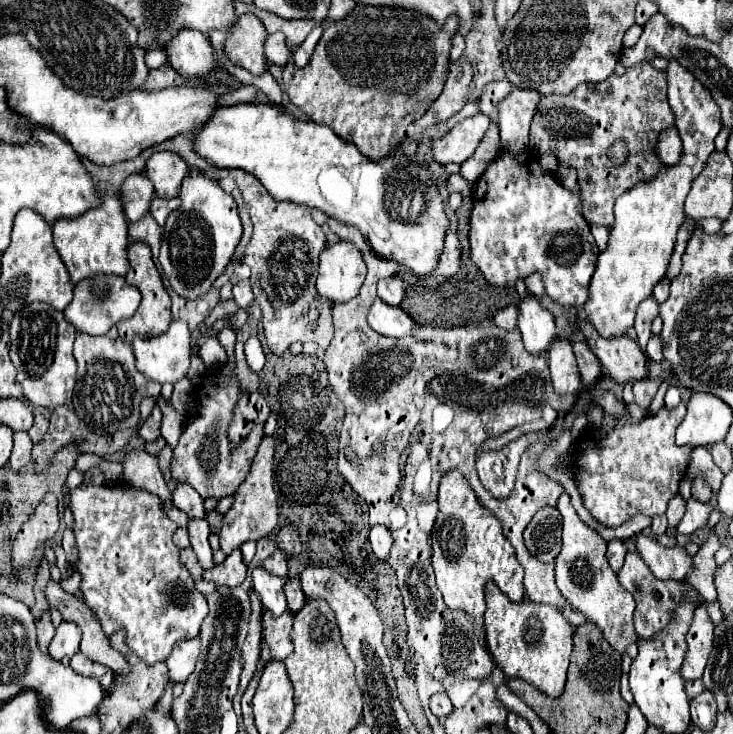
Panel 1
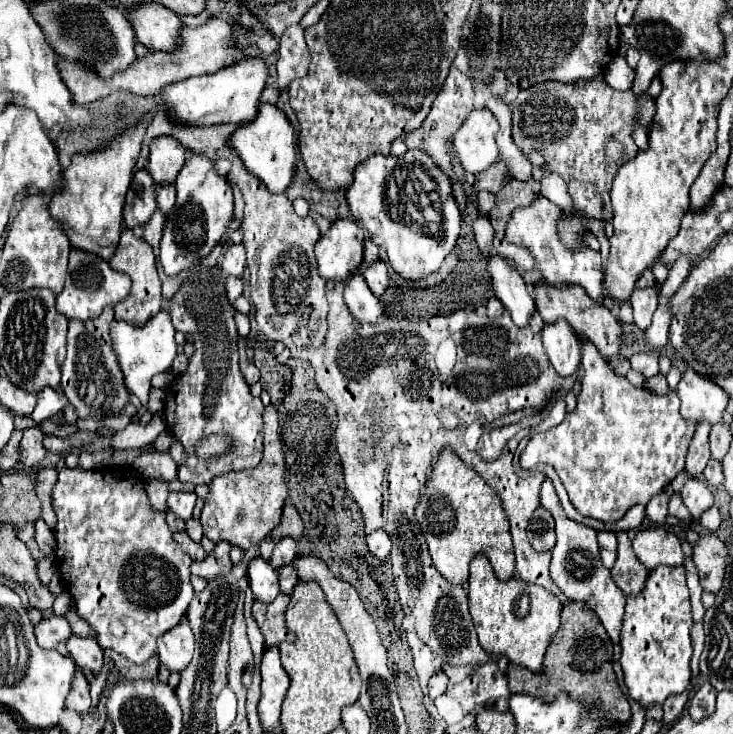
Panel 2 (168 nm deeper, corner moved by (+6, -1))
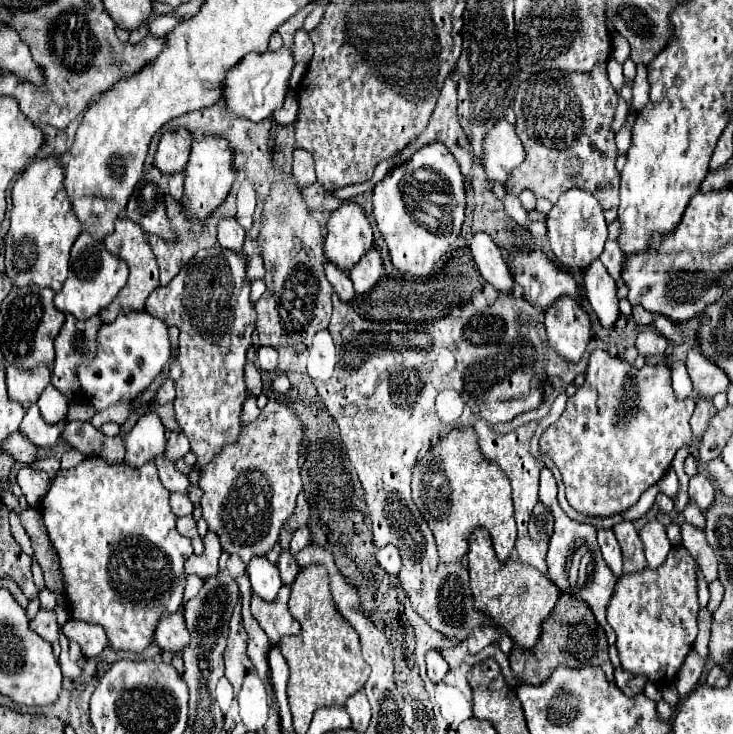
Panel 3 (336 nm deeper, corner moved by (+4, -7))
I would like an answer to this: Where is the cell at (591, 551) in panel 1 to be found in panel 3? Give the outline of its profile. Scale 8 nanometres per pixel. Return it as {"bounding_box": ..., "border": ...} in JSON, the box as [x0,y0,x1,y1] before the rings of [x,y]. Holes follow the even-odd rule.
{"bounding_box":[540,468,618,646],"border":[[[544,468],[540,474],[540,502],[546,508],[550,508],[554,514],[554,534],[550,538],[550,548],[548,548],[548,556],[546,556],[548,558],[548,576],[558,586],[560,592],[578,596],[580,600],[584,600],[590,606],[598,624],[604,628],[604,632],[608,636],[608,644],[614,646],[616,636],[614,636],[614,630],[606,622],[606,608],[608,608],[608,602],[614,594],[614,586],[616,586],[618,578],[612,574],[612,570],[602,560],[600,548],[596,544],[596,528],[592,528],[590,524],[580,524],[580,522],[570,520],[564,514],[564,510],[560,508],[560,504],[556,500],[556,492],[558,492],[558,486],[556,486],[554,476],[548,468]],[[574,564],[578,566],[578,574],[572,580],[570,568],[574,568]]]}

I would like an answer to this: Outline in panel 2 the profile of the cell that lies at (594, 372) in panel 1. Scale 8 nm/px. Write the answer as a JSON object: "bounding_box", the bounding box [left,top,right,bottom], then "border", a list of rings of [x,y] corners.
{"bounding_box":[520,342,696,524],"border":[[[584,342],[582,346],[582,368],[582,390],[578,394],[576,410],[566,414],[566,418],[548,432],[532,434],[528,446],[520,454],[520,464],[522,468],[534,468],[538,462],[552,464],[574,508],[584,516],[610,524],[620,520],[630,506],[646,504],[652,496],[662,492],[680,470],[684,470],[684,458],[696,424],[682,418],[676,390],[654,394],[646,388],[632,386],[628,378],[618,376],[610,368],[608,360],[602,358],[592,342]]]}

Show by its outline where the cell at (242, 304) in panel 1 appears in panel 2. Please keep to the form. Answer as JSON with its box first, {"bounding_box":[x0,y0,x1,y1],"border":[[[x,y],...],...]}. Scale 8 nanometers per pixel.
{"bounding_box":[222,244,246,276],"border":[[[228,244],[228,250],[222,260],[222,270],[226,276],[242,276],[246,264],[246,250],[242,244]]]}

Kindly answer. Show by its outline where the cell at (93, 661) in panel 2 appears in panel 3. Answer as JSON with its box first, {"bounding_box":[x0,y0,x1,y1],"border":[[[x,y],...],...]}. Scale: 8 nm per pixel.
{"bounding_box":[62,618,108,658],"border":[[[72,618],[62,626],[62,634],[68,640],[74,640],[80,644],[84,658],[96,658],[108,646],[108,638],[104,636],[102,628],[96,628],[90,624],[80,624]]]}

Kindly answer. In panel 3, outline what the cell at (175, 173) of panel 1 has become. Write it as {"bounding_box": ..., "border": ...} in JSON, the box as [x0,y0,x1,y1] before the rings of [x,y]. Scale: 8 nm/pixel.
{"bounding_box":[154,130,192,176],"border":[[[188,130],[164,132],[154,156],[154,166],[168,176],[182,172],[190,156],[190,144],[192,136],[188,134]]]}

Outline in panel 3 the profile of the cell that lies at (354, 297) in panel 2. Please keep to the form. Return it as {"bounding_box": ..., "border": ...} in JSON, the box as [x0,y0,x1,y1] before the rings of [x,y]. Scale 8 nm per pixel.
{"bounding_box":[324,262,356,304],"border":[[[328,262],[324,264],[324,270],[326,270],[328,282],[334,286],[336,294],[340,296],[340,300],[346,302],[346,304],[352,304],[352,300],[356,298],[356,290],[354,290],[352,280],[348,278],[348,274],[346,272],[340,272],[334,264],[328,264]]]}

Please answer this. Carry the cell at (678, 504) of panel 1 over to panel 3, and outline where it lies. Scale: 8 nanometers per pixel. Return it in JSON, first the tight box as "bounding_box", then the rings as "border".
{"bounding_box":[684,504,704,528],"border":[[[688,504],[686,508],[684,508],[684,518],[686,518],[686,522],[688,524],[694,524],[694,526],[698,526],[698,528],[704,528],[704,514],[696,508],[696,504]]]}

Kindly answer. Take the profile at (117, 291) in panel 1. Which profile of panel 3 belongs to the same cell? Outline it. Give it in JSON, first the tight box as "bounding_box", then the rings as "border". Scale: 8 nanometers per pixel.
{"bounding_box":[54,232,128,320],"border":[[[82,232],[72,246],[68,278],[62,290],[54,296],[54,306],[64,314],[72,314],[76,320],[88,320],[100,314],[100,310],[106,308],[118,296],[126,280],[128,280],[128,266],[116,260],[116,256],[108,254],[104,244],[96,244],[96,240],[88,236],[88,232]]]}

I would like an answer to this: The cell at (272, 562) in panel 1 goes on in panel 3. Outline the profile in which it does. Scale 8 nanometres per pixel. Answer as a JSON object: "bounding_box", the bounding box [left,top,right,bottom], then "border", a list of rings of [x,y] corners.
{"bounding_box":[290,528,310,554],"border":[[[298,528],[298,530],[294,532],[292,540],[290,540],[290,552],[292,552],[292,554],[300,552],[308,542],[310,542],[310,532],[308,532],[308,528],[302,528],[302,530]]]}

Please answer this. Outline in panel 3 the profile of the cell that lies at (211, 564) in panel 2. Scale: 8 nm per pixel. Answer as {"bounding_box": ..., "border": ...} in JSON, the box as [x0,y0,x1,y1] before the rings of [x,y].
{"bounding_box":[186,532,222,580],"border":[[[208,532],[204,536],[204,554],[202,556],[190,556],[186,560],[186,572],[188,574],[196,574],[202,580],[216,576],[218,574],[218,562],[220,562],[220,554],[222,554],[222,546],[216,534]]]}

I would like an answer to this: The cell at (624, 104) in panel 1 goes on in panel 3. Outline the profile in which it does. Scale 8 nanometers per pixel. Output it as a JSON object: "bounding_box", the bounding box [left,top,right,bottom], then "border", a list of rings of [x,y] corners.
{"bounding_box":[504,64,620,210],"border":[[[598,64],[590,74],[566,74],[566,72],[540,72],[528,76],[514,98],[516,112],[516,134],[522,140],[526,150],[524,162],[512,170],[512,176],[504,184],[506,194],[520,196],[524,188],[530,188],[536,196],[548,198],[552,204],[558,202],[558,196],[570,188],[580,188],[590,192],[604,210],[618,208],[618,186],[620,172],[616,170],[616,142],[612,132],[612,122],[618,106],[618,94],[612,88],[606,76],[606,64]]]}

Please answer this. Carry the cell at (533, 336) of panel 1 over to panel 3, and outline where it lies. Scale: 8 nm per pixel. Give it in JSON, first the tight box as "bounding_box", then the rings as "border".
{"bounding_box":[470,232,514,294],"border":[[[478,232],[472,238],[470,244],[472,256],[478,264],[478,270],[482,274],[482,278],[492,284],[500,294],[512,294],[512,286],[514,286],[514,278],[510,274],[508,262],[504,260],[502,252],[498,250],[498,246],[492,242],[492,238],[484,232]]]}

